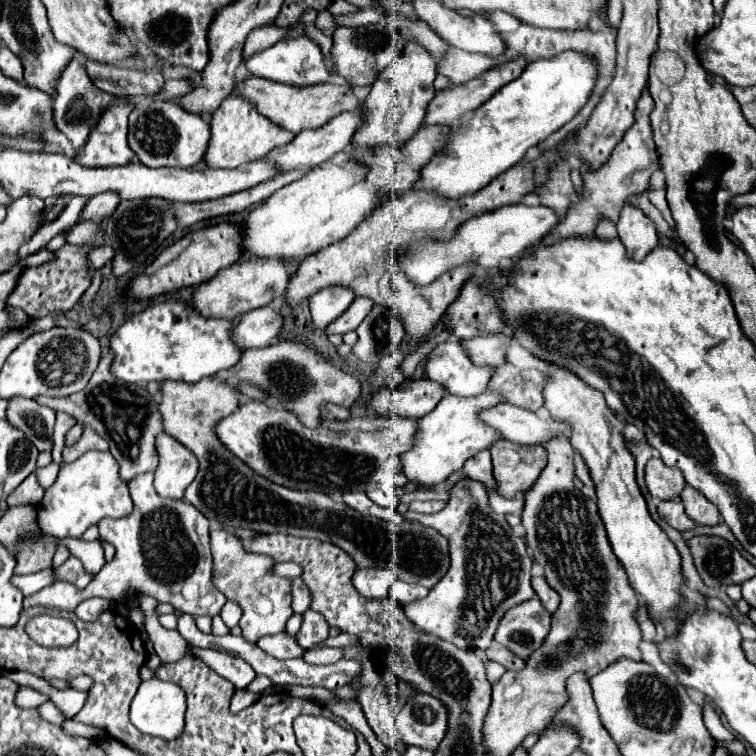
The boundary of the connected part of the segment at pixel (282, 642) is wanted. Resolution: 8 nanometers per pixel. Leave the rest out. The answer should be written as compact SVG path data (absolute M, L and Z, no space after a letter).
M288 634L262 636L256 644L258 644L266 654L270 654L270 656L274 656L274 658L280 658L280 660L300 658L300 656L304 654L304 648L300 648L300 646L294 642L294 636L288 636Z

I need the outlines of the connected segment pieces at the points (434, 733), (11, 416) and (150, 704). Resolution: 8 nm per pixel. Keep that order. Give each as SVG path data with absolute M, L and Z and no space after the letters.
M420 692L400 708L396 726L404 744L436 750L448 730L448 710L434 696Z
M16 396L16 398L10 398L6 418L12 426L20 428L40 452L52 450L52 432L56 422L54 410L40 406L34 400Z
M152 678L152 680L146 680L140 684L140 688L132 700L132 708L130 708L130 720L140 732L150 734L150 736L158 736L164 740L172 740L182 734L184 714L186 714L184 690L174 682L162 682L158 678Z

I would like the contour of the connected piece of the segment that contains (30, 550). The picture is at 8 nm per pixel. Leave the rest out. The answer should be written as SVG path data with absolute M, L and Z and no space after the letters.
M38 534L30 540L24 540L18 544L18 564L16 575L24 575L52 566L52 556L56 552L56 538Z

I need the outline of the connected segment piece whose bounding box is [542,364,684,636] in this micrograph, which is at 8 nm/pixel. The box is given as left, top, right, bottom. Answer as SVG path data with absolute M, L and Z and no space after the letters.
M546 364L546 368L548 376L542 390L544 406L554 420L572 426L572 436L568 440L590 470L596 486L598 510L606 524L614 554L626 568L632 588L648 606L650 616L666 628L668 636L672 636L678 628L676 624L680 616L678 612L672 612L672 608L680 602L680 586L684 584L684 576L680 574L680 554L666 532L652 520L640 486L636 484L636 460L624 438L626 424L616 416L616 412L610 412L602 392L588 388L588 384L568 372L568 368L560 368L558 364Z

